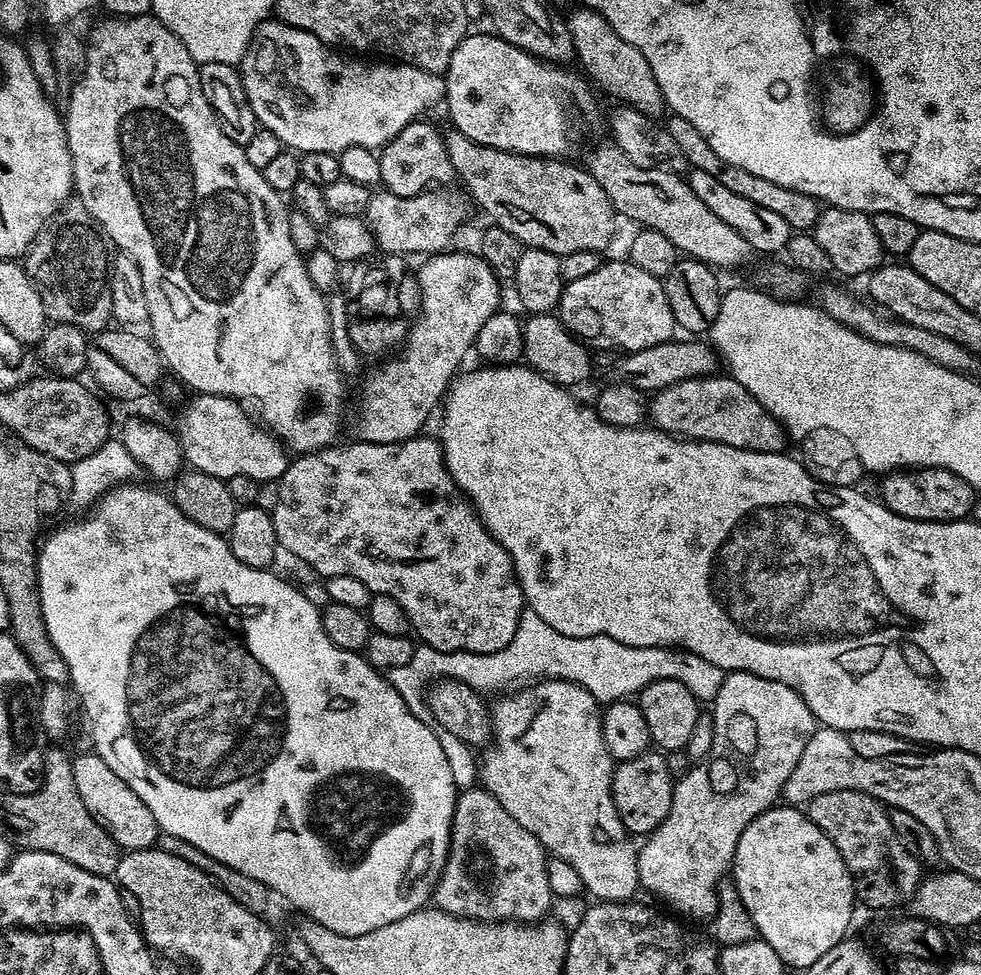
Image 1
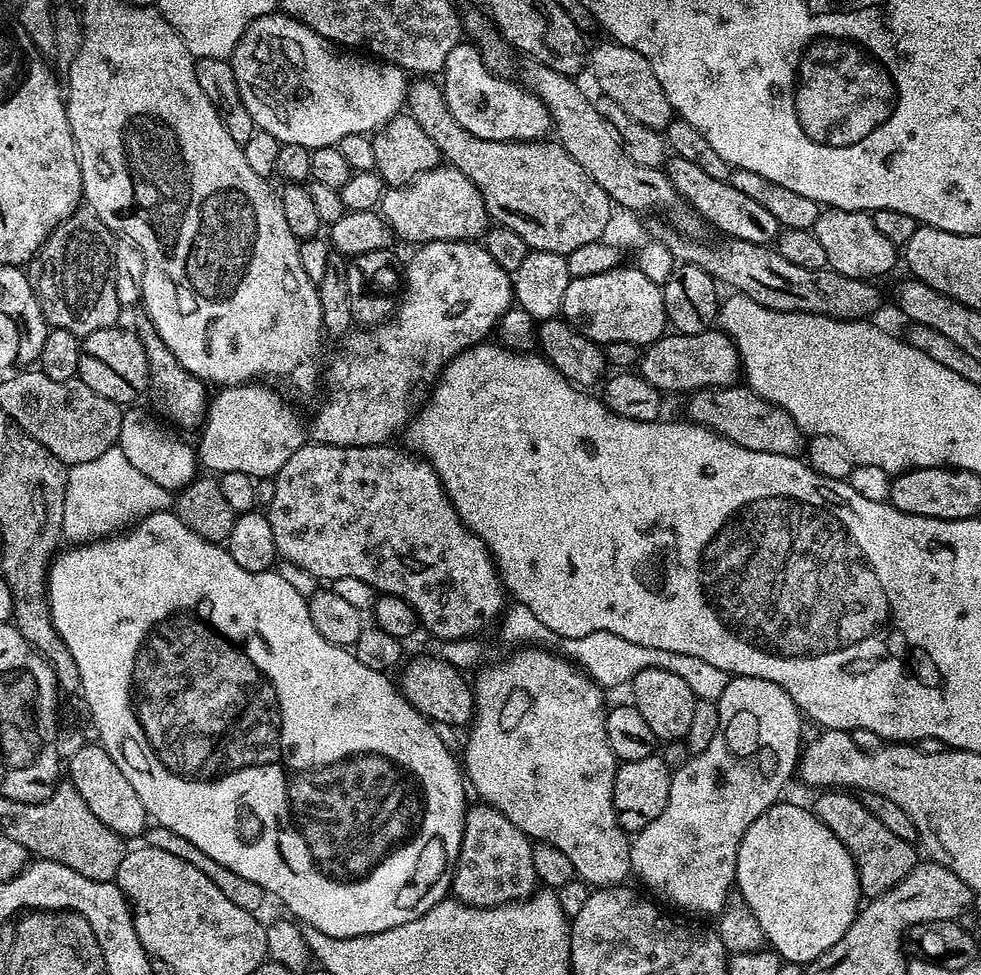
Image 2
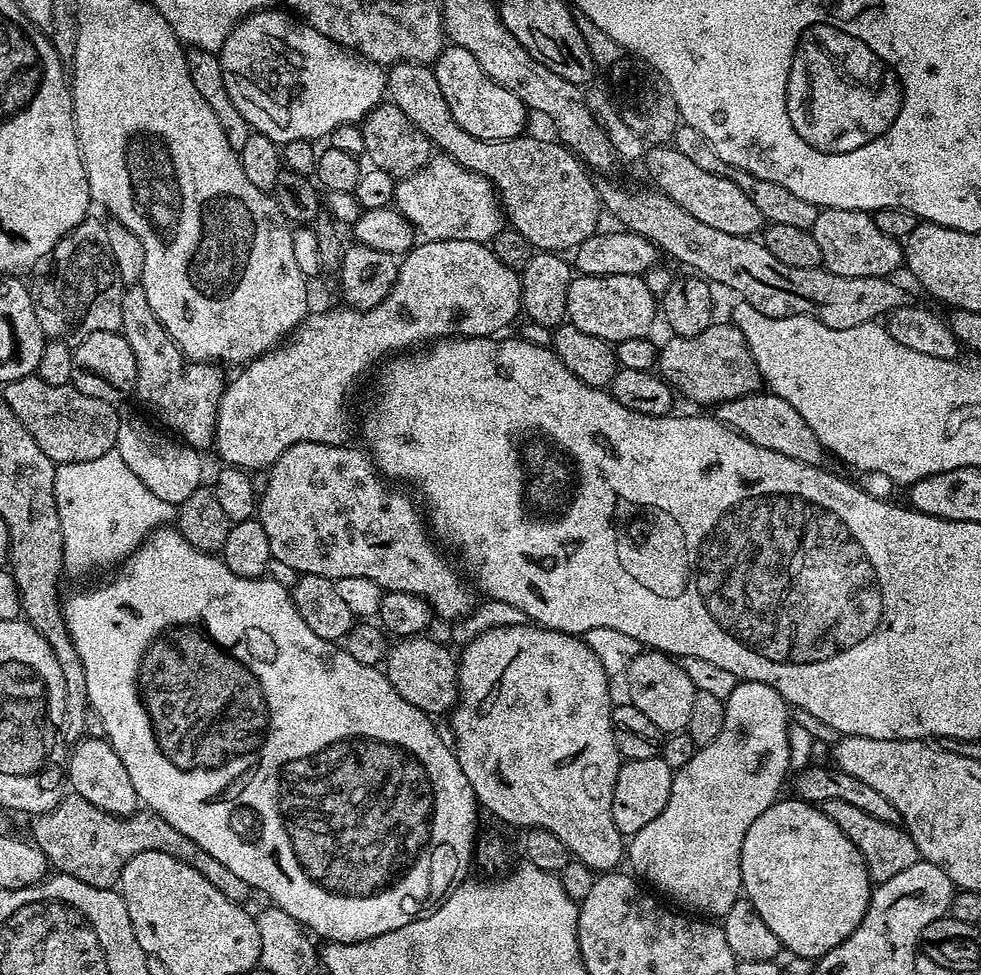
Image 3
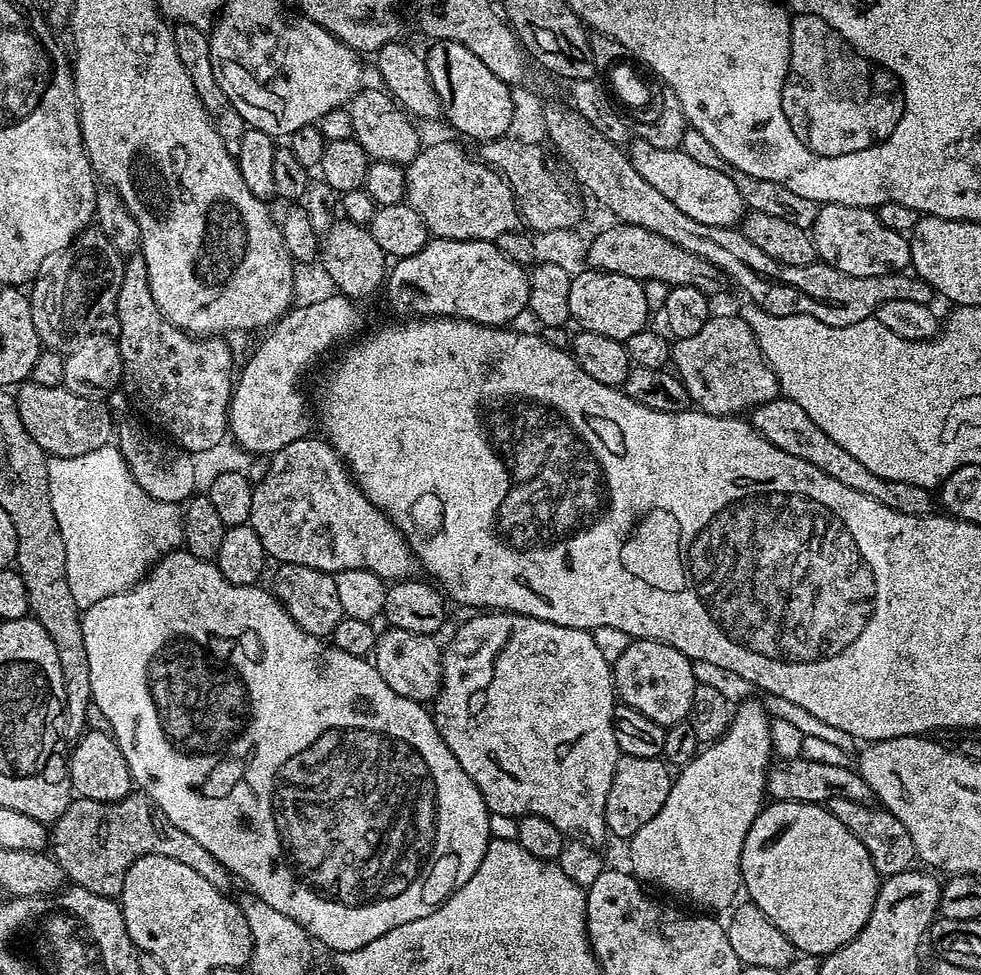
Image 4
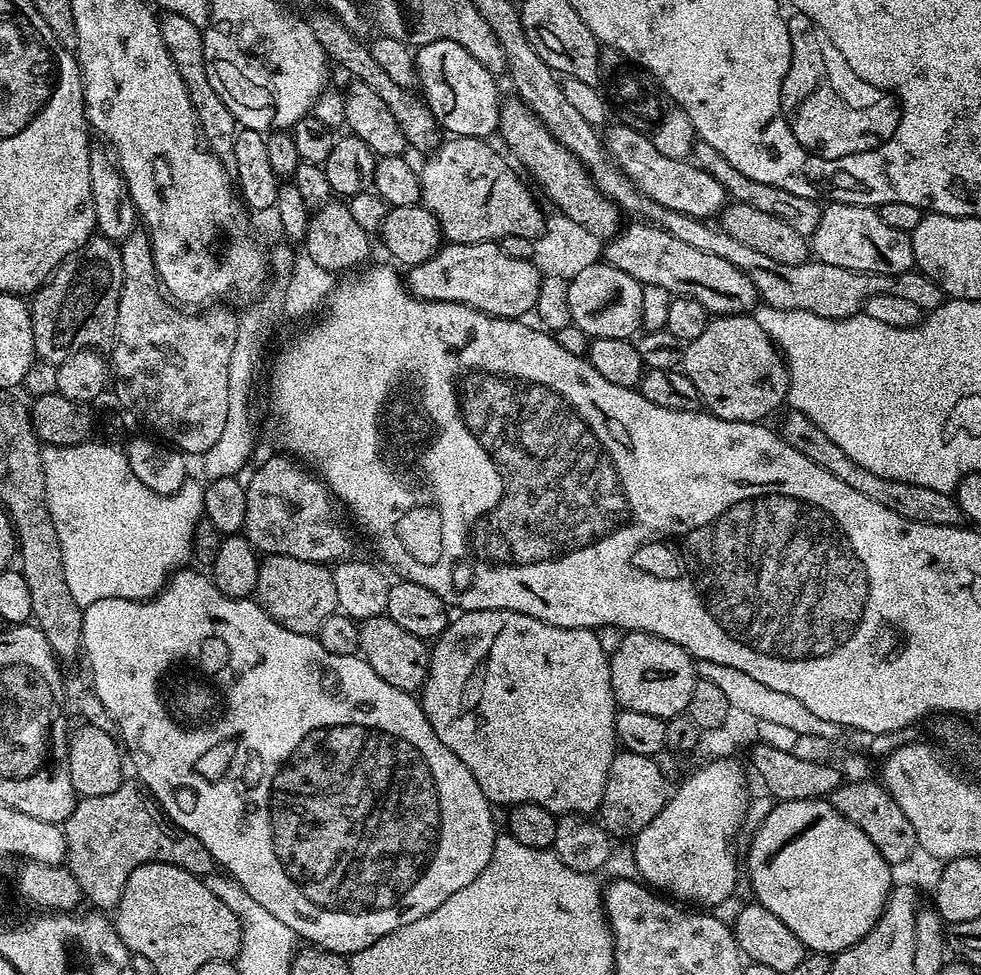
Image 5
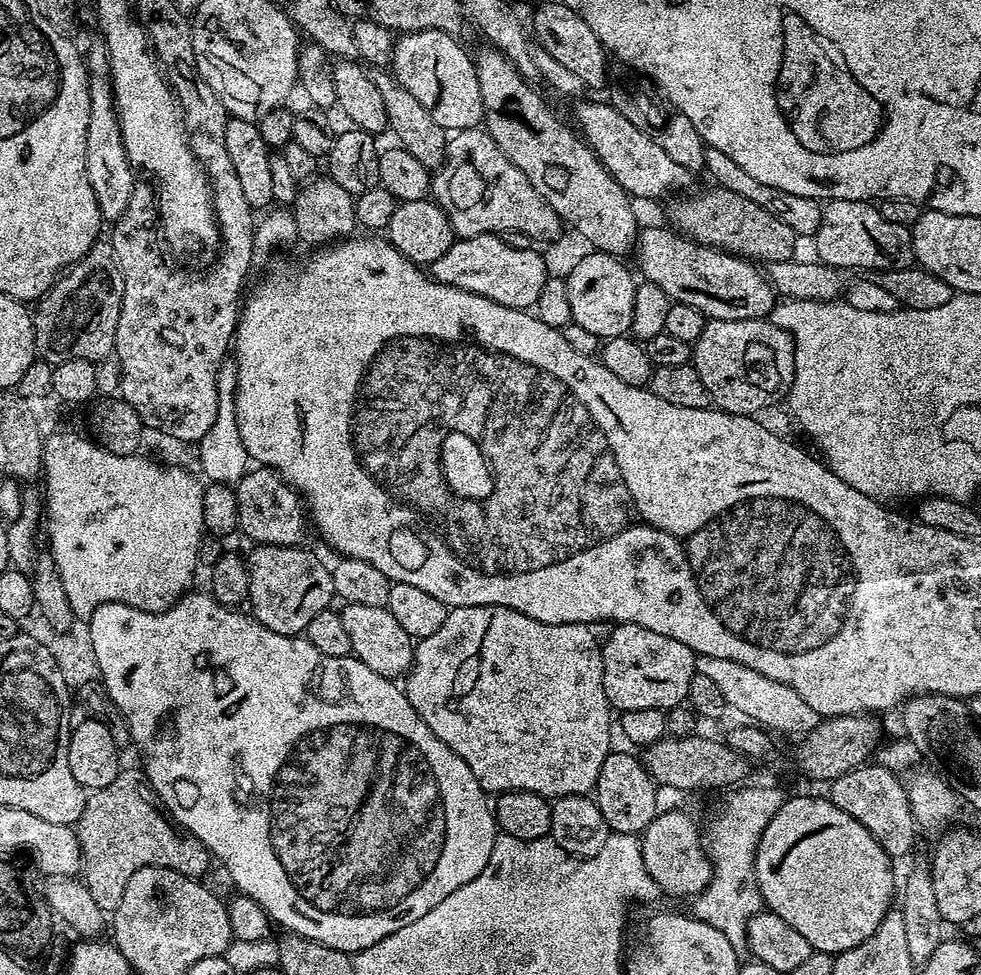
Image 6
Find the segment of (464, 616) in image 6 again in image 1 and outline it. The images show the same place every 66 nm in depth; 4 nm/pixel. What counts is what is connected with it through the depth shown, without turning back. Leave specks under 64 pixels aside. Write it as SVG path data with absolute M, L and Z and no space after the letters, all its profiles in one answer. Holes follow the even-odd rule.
M569 680L533 682L521 687L519 690L513 691L511 694L501 695L497 700L500 701L497 702L496 708L494 704L490 712L492 717L492 738L482 752L484 757L480 760L479 783L490 794L494 794L494 798L498 798L498 802L502 802L506 814L510 814L510 818L514 818L514 822L518 822L523 828L530 830L530 834L534 834L534 838L538 838L538 842L544 847L545 853L562 858L562 862L570 862L570 866L574 866L578 878L582 878L589 897L591 897L590 895L596 896L592 898L600 902L631 901L635 897L632 895L638 892L640 888L638 858L636 857L638 844L634 839L633 833L629 832L628 827L622 822L622 818L618 818L618 810L614 806L614 798L612 797L612 770L614 761L612 755L606 750L606 742L602 738L601 705L585 688Z

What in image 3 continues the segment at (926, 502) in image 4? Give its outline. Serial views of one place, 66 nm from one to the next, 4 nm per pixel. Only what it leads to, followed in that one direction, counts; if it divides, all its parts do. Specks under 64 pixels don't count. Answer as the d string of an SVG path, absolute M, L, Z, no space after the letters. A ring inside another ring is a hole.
M757 390L746 394L742 398L727 400L715 405L715 419L730 430L742 434L754 446L762 446L762 450L774 450L774 454L786 454L786 458L794 458L803 464L823 465L826 450L822 442L818 442L818 434L806 426L802 414L786 402L786 398L778 398L767 390Z

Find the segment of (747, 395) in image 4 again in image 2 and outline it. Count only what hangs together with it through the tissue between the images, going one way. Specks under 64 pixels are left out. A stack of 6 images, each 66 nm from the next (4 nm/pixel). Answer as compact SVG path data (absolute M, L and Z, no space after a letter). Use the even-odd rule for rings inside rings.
M719 330L698 334L665 334L641 351L640 376L662 394L691 394L702 388L730 388L741 379L740 355L732 339Z

